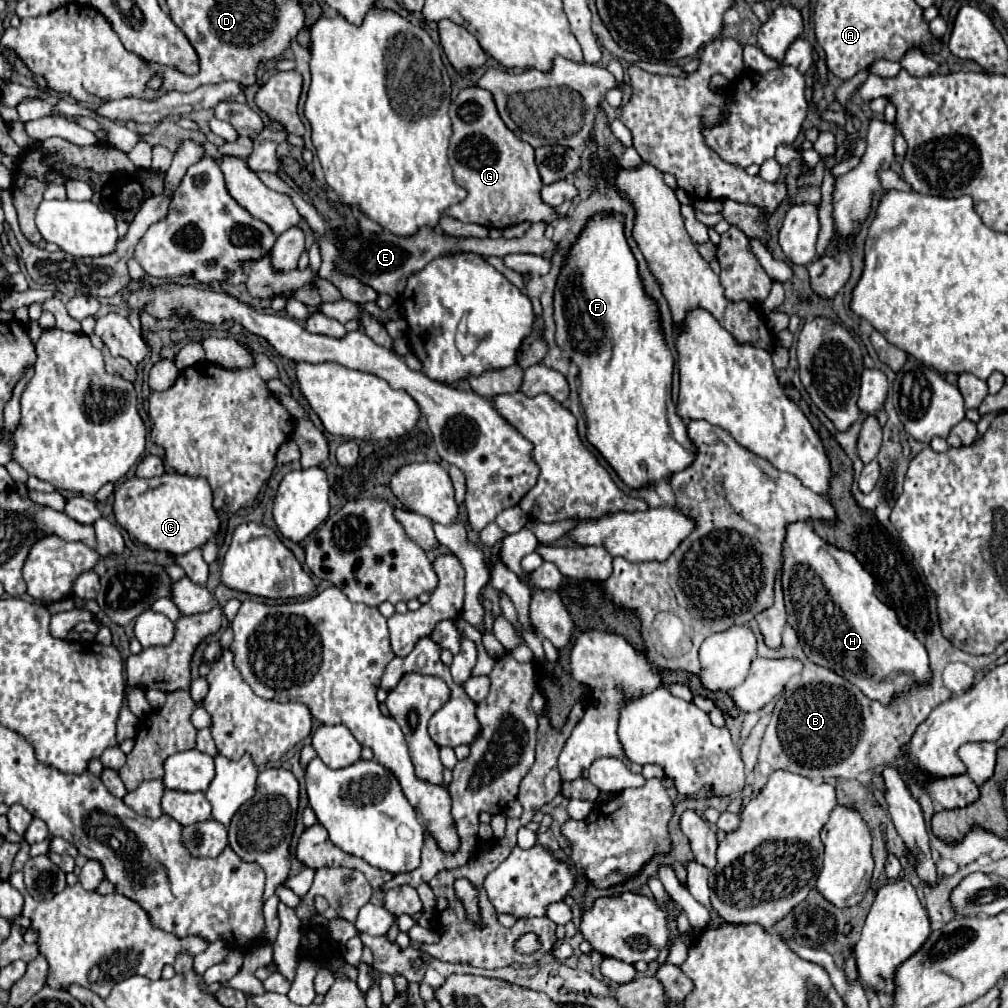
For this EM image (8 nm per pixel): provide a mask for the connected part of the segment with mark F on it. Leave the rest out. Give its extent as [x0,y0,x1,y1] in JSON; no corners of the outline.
[554,213,696,489]

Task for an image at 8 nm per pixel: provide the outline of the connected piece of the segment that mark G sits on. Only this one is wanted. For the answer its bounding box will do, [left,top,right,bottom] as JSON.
[444,87,560,229]

